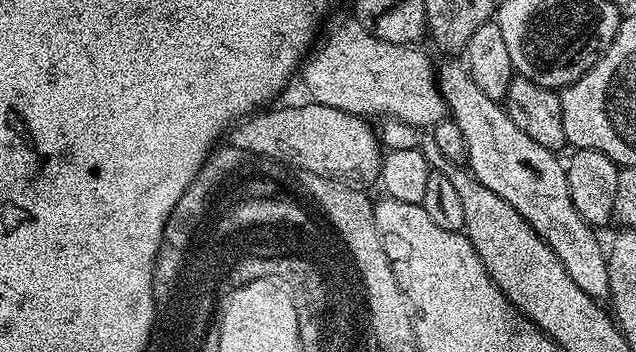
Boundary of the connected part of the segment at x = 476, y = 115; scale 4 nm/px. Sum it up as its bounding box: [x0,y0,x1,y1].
[438,59,609,299]

